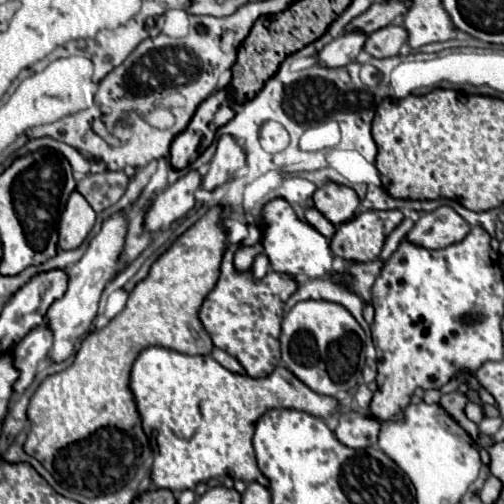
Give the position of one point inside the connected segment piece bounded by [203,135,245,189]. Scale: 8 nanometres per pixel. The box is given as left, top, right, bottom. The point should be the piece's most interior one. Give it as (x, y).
(229, 157)

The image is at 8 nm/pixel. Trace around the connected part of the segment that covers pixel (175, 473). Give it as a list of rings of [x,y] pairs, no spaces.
[[[147,347],[139,353],[139,357],[131,367],[129,387],[135,397],[137,411],[141,415],[141,423],[145,435],[149,437],[149,445],[155,457],[151,467],[151,481],[157,487],[165,487],[171,491],[193,489],[201,481],[209,481],[211,477],[227,477],[227,475],[233,479],[241,479],[245,483],[257,481],[267,487],[269,481],[257,467],[255,451],[251,443],[257,419],[269,409],[299,409],[309,415],[327,419],[337,409],[337,401],[333,397],[311,391],[285,367],[277,367],[269,377],[253,379],[249,375],[237,375],[227,371],[209,355],[193,357],[165,347]]]

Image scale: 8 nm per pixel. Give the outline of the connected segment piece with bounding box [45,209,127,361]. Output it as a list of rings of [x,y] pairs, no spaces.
[[[121,209],[103,221],[101,231],[91,239],[85,255],[73,267],[67,269],[69,287],[67,287],[65,295],[61,299],[57,299],[45,315],[45,319],[49,319],[49,327],[51,327],[53,335],[55,335],[53,351],[49,355],[51,361],[65,361],[73,353],[77,339],[87,333],[91,321],[97,315],[101,291],[113,279],[113,275],[117,271],[117,265],[119,265],[119,259],[121,259],[121,253],[125,247],[125,237],[127,237],[127,211]]]

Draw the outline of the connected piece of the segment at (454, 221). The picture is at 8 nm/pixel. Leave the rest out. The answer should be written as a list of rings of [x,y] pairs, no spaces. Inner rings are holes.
[[[445,205],[423,215],[405,235],[405,241],[425,249],[441,249],[461,241],[467,233],[469,225],[451,207]]]

